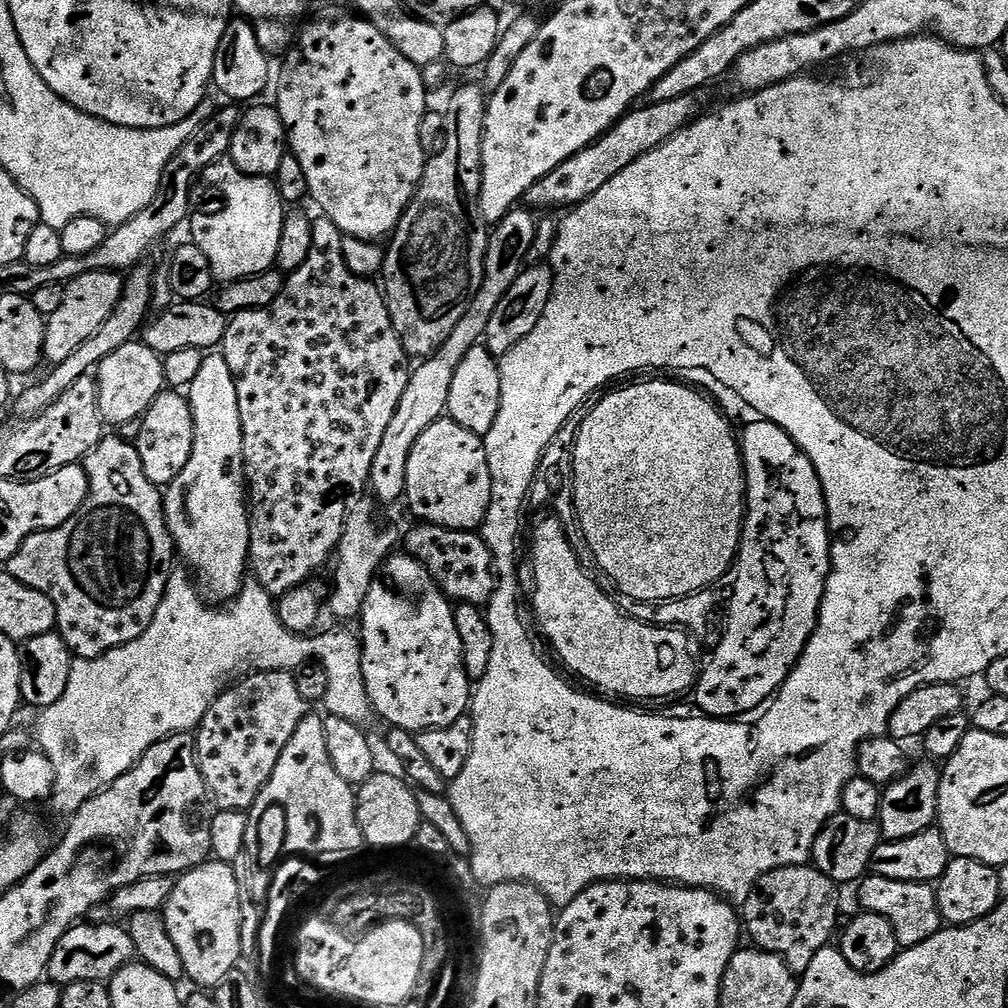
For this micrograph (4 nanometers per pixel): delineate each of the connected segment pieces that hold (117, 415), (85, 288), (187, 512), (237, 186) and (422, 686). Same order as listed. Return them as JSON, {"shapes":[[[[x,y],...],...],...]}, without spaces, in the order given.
{"shapes":[[[[133,342],[114,350],[114,354],[110,354],[110,358],[106,358],[95,369],[94,379],[100,416],[108,426],[135,425],[152,405],[154,398],[158,398],[158,394],[166,388],[164,362],[160,353],[150,350],[150,346],[142,342]]],[[[87,272],[76,280],[68,281],[64,289],[62,306],[47,317],[44,334],[44,360],[52,364],[61,364],[94,334],[98,334],[98,326],[110,318],[114,306],[120,301],[124,289],[125,277],[118,272]]],[[[223,354],[205,355],[186,395],[194,418],[194,446],[186,470],[163,493],[164,517],[179,559],[181,556],[196,571],[195,579],[204,583],[203,591],[213,601],[231,602],[244,587],[244,568],[246,572],[250,564],[250,508],[246,503],[238,390]]],[[[228,158],[210,165],[203,172],[202,180],[208,184],[216,184],[217,190],[224,195],[224,209],[221,212],[212,212],[209,216],[204,212],[198,213],[197,216],[195,213],[190,220],[190,225],[192,224],[191,243],[197,244],[202,254],[210,258],[213,281],[221,285],[233,284],[234,281],[247,276],[257,276],[263,272],[273,271],[278,254],[278,241],[282,239],[282,222],[286,215],[284,199],[278,194],[275,183],[266,176],[247,176],[236,169],[231,159]]],[[[407,554],[396,555],[384,560],[366,596],[362,611],[362,674],[375,715],[392,728],[415,734],[458,722],[469,711],[474,684],[466,674],[453,601],[444,595],[424,563]]]]}

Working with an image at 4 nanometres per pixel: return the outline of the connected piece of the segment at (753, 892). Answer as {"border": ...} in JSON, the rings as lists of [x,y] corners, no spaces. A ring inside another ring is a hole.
{"border":[[[799,864],[789,868],[779,868],[770,870],[750,890],[750,898],[742,905],[742,928],[753,945],[762,952],[769,952],[775,956],[781,956],[790,966],[790,970],[797,974],[803,974],[806,966],[814,962],[814,954],[818,950],[829,947],[828,940],[837,931],[836,920],[841,919],[839,910],[839,890],[837,884],[833,882],[826,874],[822,874],[814,866],[808,864]]]}

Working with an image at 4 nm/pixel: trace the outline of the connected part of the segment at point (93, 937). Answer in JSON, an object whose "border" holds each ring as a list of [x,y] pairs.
{"border":[[[77,923],[69,932],[62,934],[56,944],[54,954],[48,963],[47,979],[61,986],[73,984],[79,980],[111,981],[112,975],[133,963],[136,956],[134,942],[127,927],[116,924]]]}

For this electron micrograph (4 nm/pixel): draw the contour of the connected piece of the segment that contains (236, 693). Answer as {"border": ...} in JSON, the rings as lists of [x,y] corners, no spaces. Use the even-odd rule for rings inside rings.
{"border":[[[253,671],[251,674],[245,675],[243,679],[236,682],[241,682],[241,684],[233,683],[217,695],[210,710],[206,710],[200,727],[195,729],[196,761],[202,770],[202,778],[208,787],[211,803],[213,805],[216,803],[215,807],[219,811],[238,810],[243,812],[251,809],[252,803],[274,774],[274,768],[278,758],[282,758],[282,750],[286,746],[286,742],[290,742],[294,730],[298,730],[298,722],[302,722],[302,718],[310,715],[308,700],[300,693],[294,677],[296,676],[291,671]]]}

